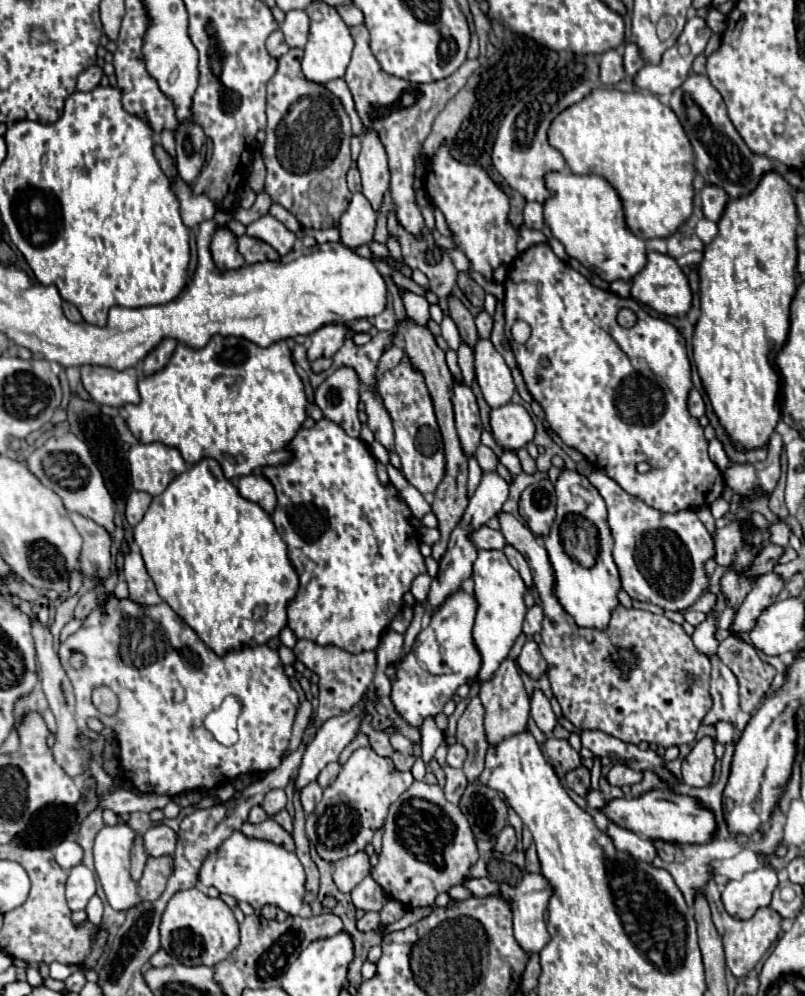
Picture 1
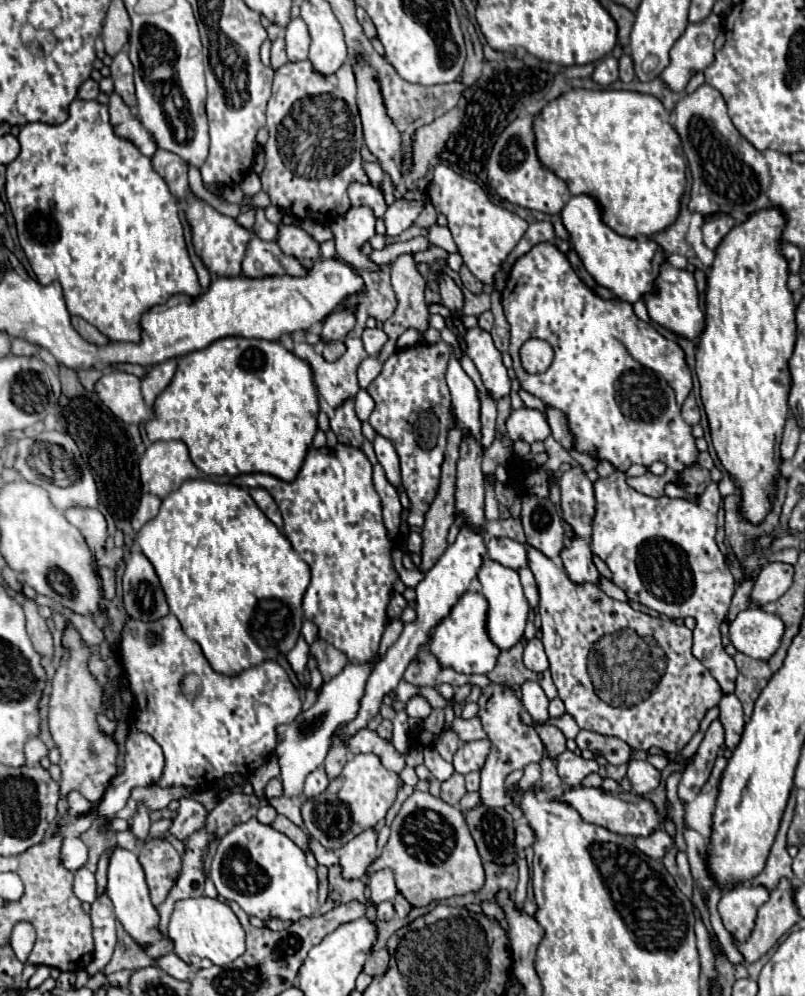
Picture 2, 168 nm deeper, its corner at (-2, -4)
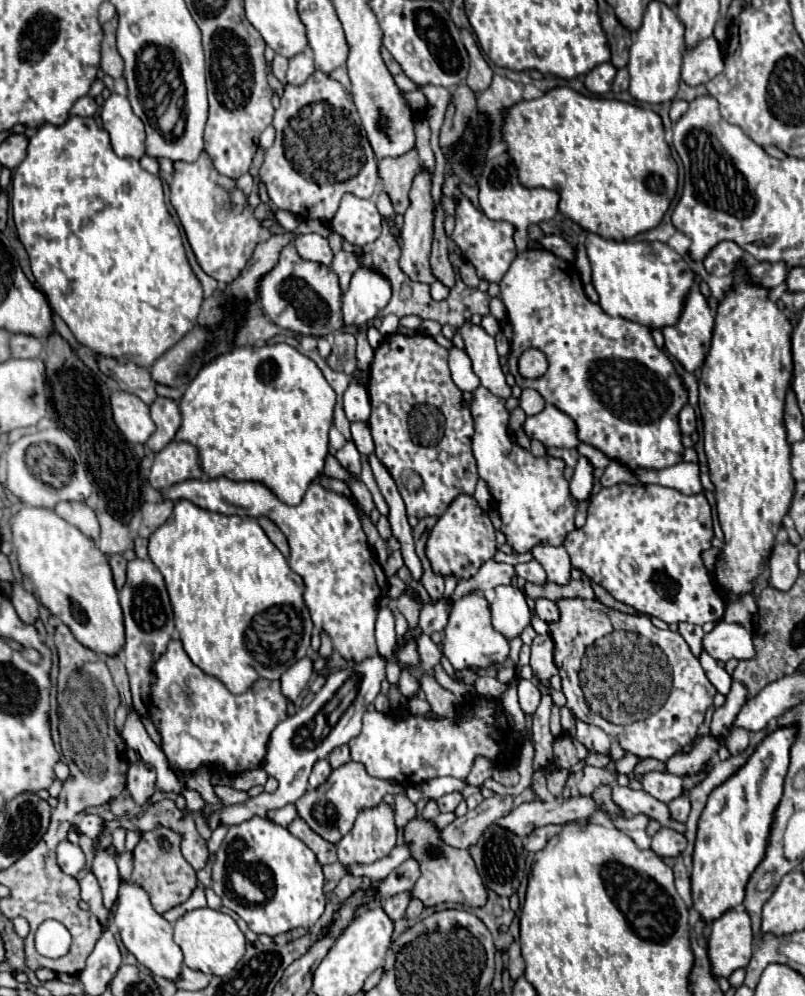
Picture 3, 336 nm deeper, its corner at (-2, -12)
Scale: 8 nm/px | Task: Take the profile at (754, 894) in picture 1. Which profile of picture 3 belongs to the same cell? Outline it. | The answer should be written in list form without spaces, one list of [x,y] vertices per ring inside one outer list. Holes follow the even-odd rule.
[[[729,909],[711,923],[707,943],[713,973],[729,977],[735,969],[747,967],[753,955],[751,917],[745,909]]]

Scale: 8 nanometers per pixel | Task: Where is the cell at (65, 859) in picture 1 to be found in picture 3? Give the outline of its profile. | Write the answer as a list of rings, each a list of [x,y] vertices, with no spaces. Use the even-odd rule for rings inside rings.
[[[61,841],[57,847],[57,863],[67,875],[77,875],[85,867],[85,855],[79,845],[73,845],[69,841]]]

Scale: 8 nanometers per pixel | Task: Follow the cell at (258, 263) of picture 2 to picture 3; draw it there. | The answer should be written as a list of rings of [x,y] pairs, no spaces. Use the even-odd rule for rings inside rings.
[[[293,243],[285,245],[275,269],[263,275],[257,287],[257,297],[263,303],[265,315],[283,329],[291,329],[301,335],[327,337],[343,329],[341,321],[341,289],[337,275],[325,265],[303,261]]]

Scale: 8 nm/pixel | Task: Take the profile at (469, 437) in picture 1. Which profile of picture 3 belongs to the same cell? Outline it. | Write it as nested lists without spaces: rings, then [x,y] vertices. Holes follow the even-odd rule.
[[[467,493],[455,497],[455,501],[447,507],[447,511],[439,517],[437,525],[431,529],[427,541],[427,557],[431,561],[433,571],[441,575],[453,573],[457,579],[471,577],[495,553],[497,553],[497,543],[491,519],[479,507],[477,499]]]

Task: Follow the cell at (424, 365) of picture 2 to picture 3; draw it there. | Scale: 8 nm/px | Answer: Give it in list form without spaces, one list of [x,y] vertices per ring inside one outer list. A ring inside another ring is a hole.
[[[399,333],[385,337],[369,369],[367,393],[371,401],[369,429],[375,441],[375,453],[397,481],[407,515],[415,515],[417,519],[443,515],[459,493],[473,495],[479,479],[471,453],[474,423],[471,413],[459,405],[461,391],[451,379],[445,347],[421,333],[415,337],[403,337]],[[403,471],[417,473],[423,487],[411,493],[401,479]]]

